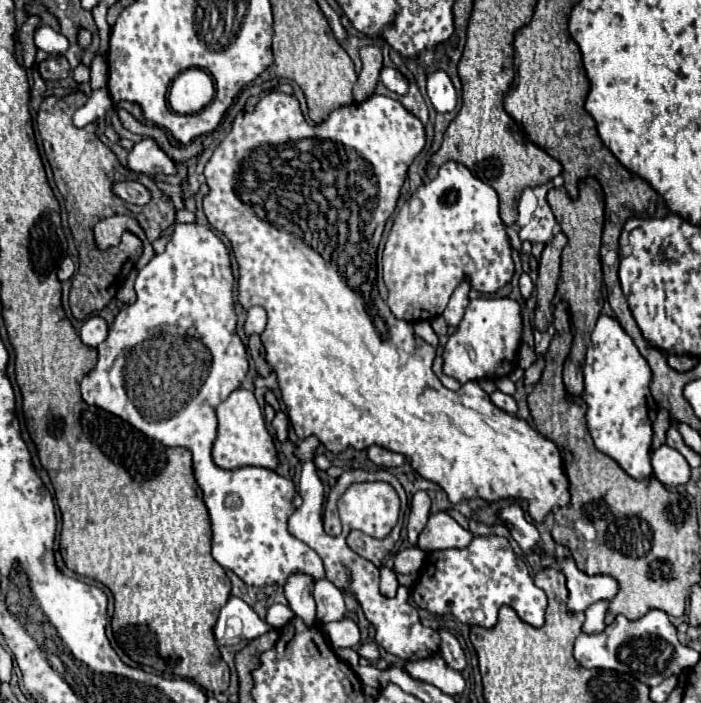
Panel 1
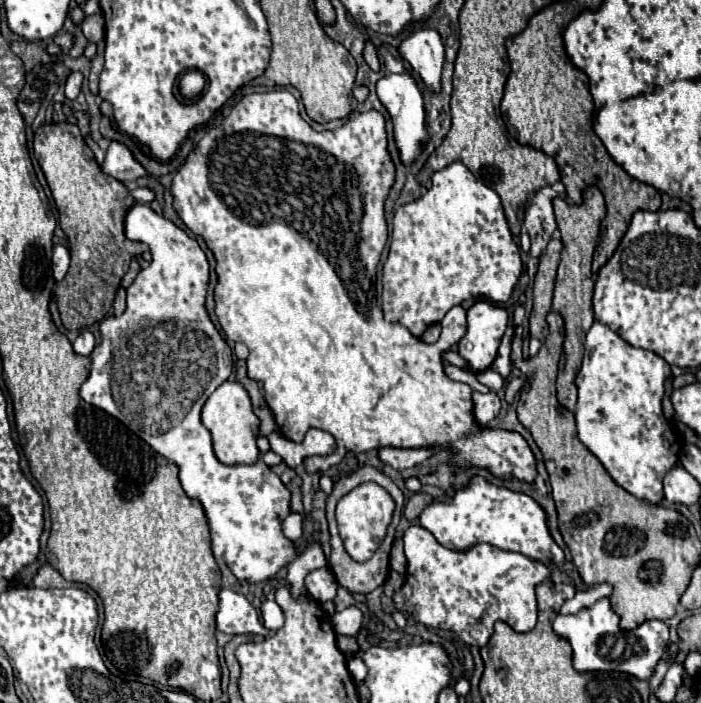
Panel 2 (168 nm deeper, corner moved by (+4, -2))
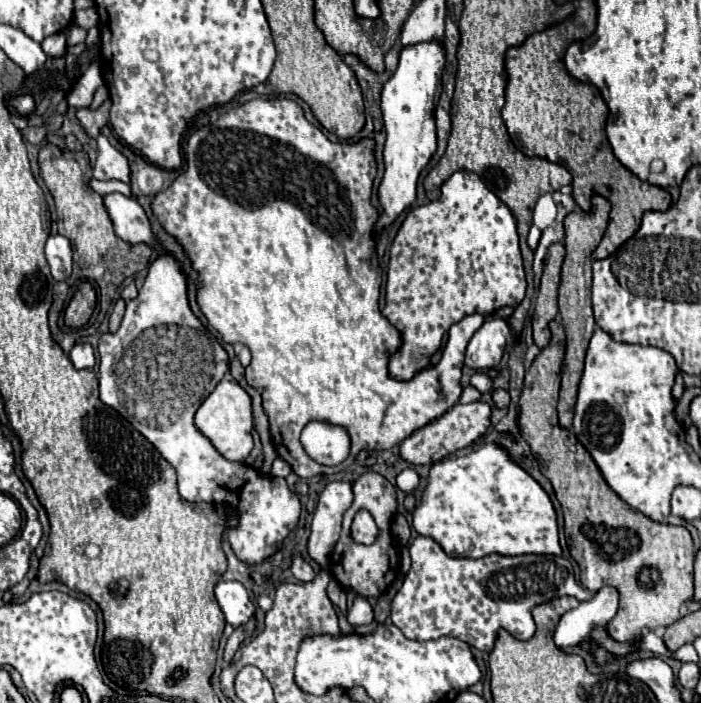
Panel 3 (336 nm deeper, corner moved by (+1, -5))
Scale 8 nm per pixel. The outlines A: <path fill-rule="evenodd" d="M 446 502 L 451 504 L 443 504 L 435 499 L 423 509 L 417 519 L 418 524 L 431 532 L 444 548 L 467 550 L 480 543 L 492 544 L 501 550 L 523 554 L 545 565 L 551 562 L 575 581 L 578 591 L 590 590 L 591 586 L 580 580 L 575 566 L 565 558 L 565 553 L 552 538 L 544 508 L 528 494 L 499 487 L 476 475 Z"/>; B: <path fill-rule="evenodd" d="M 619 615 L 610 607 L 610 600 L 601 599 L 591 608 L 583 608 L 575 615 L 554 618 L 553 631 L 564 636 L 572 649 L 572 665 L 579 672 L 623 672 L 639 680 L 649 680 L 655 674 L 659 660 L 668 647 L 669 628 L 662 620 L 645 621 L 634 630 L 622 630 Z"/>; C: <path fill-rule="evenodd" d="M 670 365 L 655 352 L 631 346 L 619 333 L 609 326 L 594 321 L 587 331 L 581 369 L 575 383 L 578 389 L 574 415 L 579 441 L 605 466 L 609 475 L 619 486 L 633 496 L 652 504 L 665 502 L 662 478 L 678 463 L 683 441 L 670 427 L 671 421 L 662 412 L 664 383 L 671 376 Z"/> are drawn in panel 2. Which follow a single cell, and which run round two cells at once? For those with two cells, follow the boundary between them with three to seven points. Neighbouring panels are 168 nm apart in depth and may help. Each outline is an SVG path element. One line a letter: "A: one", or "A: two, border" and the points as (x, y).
A: one
B: one
C: one

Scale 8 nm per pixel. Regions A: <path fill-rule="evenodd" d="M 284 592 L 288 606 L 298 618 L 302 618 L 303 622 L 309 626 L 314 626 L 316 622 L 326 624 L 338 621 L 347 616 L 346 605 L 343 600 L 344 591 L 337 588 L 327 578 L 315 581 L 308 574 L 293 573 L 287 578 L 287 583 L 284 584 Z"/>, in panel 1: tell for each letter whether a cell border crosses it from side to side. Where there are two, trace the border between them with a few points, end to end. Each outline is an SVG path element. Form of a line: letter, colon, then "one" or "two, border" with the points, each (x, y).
A: two, border (316, 581), (311, 589), (311, 594), (315, 602), (315, 619), (317, 621)

